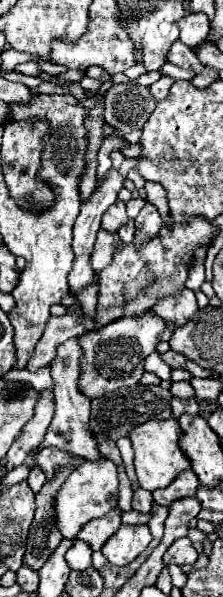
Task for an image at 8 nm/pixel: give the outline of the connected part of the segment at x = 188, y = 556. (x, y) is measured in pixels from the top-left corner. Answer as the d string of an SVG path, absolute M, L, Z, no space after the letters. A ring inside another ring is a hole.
M179 538L175 540L169 550L165 552L163 556L163 562L169 566L169 564L177 564L177 566L183 566L183 564L193 564L195 560L199 558L197 550L191 546L191 540L189 538Z

